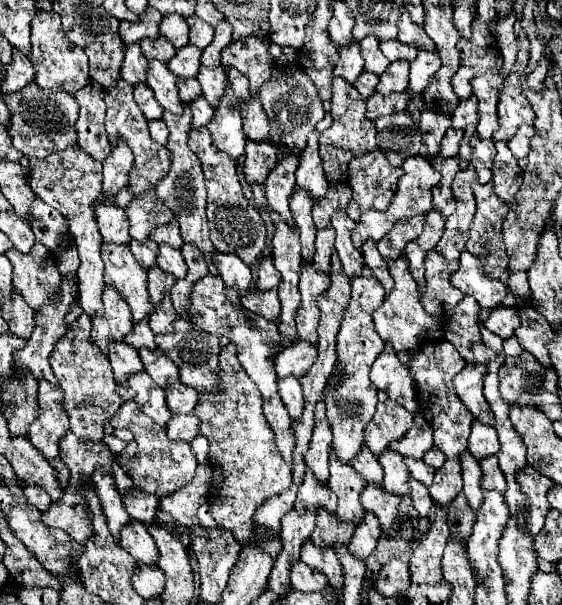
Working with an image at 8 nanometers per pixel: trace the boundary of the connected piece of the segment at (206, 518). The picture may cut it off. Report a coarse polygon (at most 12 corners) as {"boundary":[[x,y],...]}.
{"boundary":[[209,503],[202,504],[197,513],[199,523],[204,527],[217,525]]}

